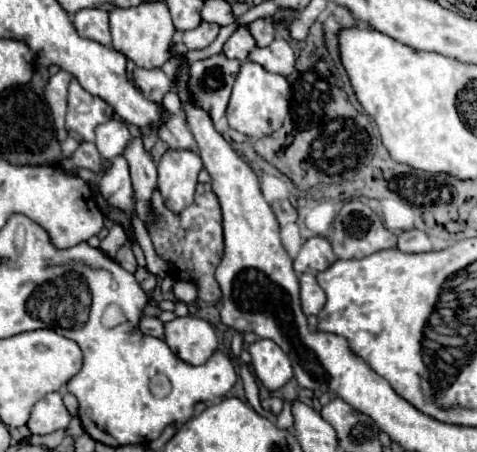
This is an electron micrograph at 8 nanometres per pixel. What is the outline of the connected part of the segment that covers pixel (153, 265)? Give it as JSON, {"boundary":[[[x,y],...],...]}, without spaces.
{"boundary":[[[132,213],[132,217],[134,217],[134,227],[136,227],[136,239],[140,241],[140,245],[142,245],[142,249],[144,249],[144,253],[148,255],[148,259],[146,259],[146,269],[152,273],[152,275],[156,275],[156,277],[166,277],[168,275],[168,267],[166,267],[166,263],[156,255],[156,251],[154,251],[154,247],[152,247],[152,243],[148,243],[150,241],[150,237],[146,237],[142,231],[146,231],[144,229],[144,225],[136,219],[136,215]]]}

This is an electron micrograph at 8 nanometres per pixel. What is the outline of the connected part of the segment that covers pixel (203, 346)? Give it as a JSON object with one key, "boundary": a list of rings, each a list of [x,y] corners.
{"boundary":[[[178,317],[164,325],[166,343],[184,363],[202,365],[218,349],[218,337],[208,321],[200,317]]]}

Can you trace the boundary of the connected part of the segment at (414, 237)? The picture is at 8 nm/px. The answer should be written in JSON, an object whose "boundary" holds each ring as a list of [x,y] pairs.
{"boundary":[[[410,229],[398,235],[398,249],[404,253],[426,253],[432,251],[432,241],[424,231]]]}

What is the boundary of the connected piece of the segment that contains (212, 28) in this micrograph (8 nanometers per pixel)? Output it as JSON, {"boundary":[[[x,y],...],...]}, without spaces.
{"boundary":[[[202,21],[196,29],[184,31],[184,33],[180,35],[180,39],[182,39],[182,43],[184,43],[188,49],[204,49],[204,47],[208,47],[208,45],[216,39],[218,31],[220,31],[220,27],[218,27],[216,23],[206,23],[206,21]]]}

